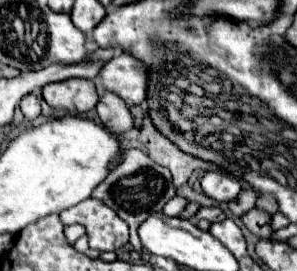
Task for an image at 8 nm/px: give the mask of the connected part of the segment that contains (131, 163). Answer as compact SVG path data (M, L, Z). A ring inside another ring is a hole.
M124 150L122 152L122 160L120 164L106 176L106 180L102 184L98 184L94 188L92 198L98 198L102 202L106 202L106 206L110 206L128 226L130 226L130 238L132 238L132 246L134 250L140 250L140 240L136 238L136 230L138 226L154 212L160 212L164 208L164 204L168 200L172 200L176 196L176 188L172 184L172 176L170 170L166 170L164 166L158 166L148 154L144 154L142 150Z

